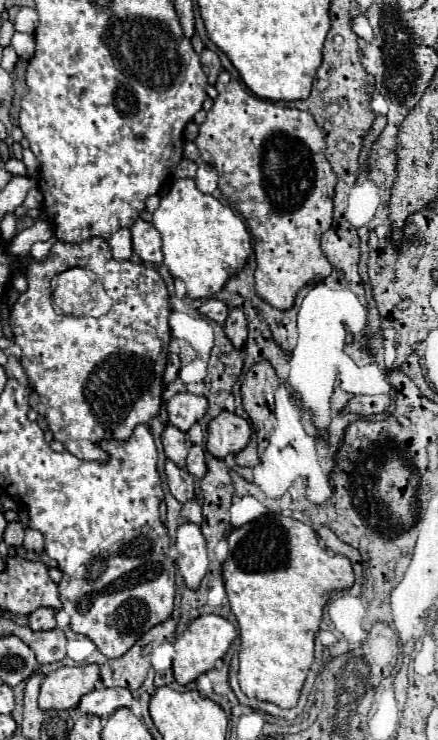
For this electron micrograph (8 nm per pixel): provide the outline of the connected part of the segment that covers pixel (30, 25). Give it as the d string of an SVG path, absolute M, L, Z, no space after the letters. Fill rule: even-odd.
M21 8L19 14L15 16L15 30L17 32L29 32L33 34L35 26L37 26L37 10L35 8Z

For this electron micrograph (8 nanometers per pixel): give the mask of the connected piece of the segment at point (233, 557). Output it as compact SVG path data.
M271 514L253 520L241 528L233 528L227 536L229 558L223 564L223 582L231 610L239 622L239 686L249 698L273 702L281 708L297 706L301 686L313 664L313 642L321 622L321 612L333 590L353 586L353 568L345 556L329 556L319 546L315 530L289 516Z

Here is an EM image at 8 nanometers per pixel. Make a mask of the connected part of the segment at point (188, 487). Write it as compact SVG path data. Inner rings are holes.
M167 460L165 472L167 472L167 480L169 480L169 490L179 502L187 502L195 496L193 494L195 478L185 468L177 468L171 460Z

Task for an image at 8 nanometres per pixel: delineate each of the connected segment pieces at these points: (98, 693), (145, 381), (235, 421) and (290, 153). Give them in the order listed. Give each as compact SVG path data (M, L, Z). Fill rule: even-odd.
M101 688L101 690L93 690L89 694L85 694L79 702L79 706L75 708L75 712L79 714L95 714L101 720L107 720L117 708L123 706L131 706L133 704L133 696L129 690L125 688Z
M89 238L79 244L55 242L49 250L49 256L43 262L33 260L25 272L29 288L17 298L11 310L11 328L13 340L21 346L21 366L29 378L29 384L39 394L41 404L47 408L45 420L55 440L63 442L65 448L81 460L107 460L107 454L99 450L97 442L103 438L127 440L133 434L137 424L147 424L161 406L163 394L163 370L165 358L169 354L171 328L169 314L171 302L163 278L157 270L135 264L131 260L113 260L111 250L103 238ZM81 266L93 270L111 296L113 306L101 318L75 318L59 314L51 304L51 278L67 268Z
M221 412L207 426L207 450L215 458L225 458L227 454L241 452L251 440L251 426L245 418Z
M225 70L219 74L215 88L219 96L207 112L207 120L199 126L195 144L203 162L217 170L221 194L241 214L253 236L257 262L255 292L271 306L287 310L305 284L317 284L331 274L331 264L319 246L321 234L333 222L333 188L337 182L337 176L325 158L325 136L309 112L281 108L269 100L261 100L249 90L243 90L241 82Z

